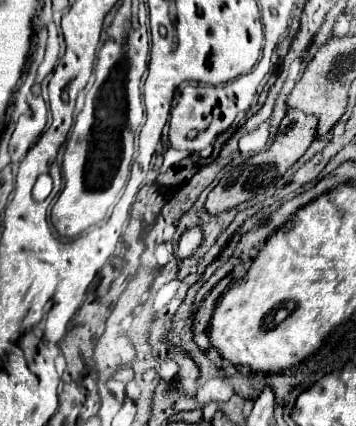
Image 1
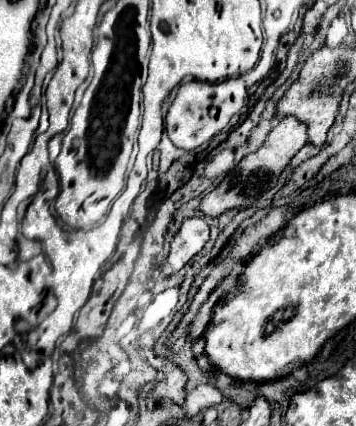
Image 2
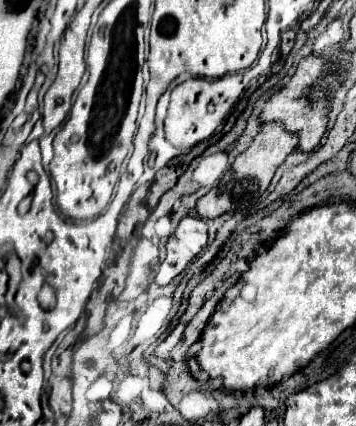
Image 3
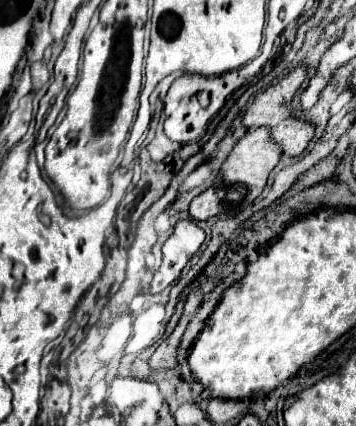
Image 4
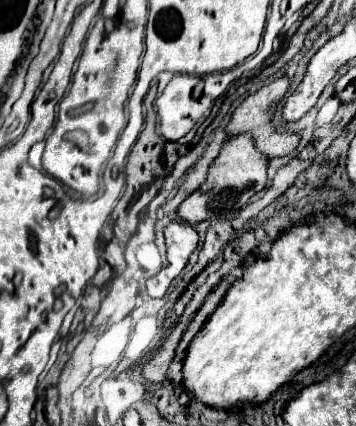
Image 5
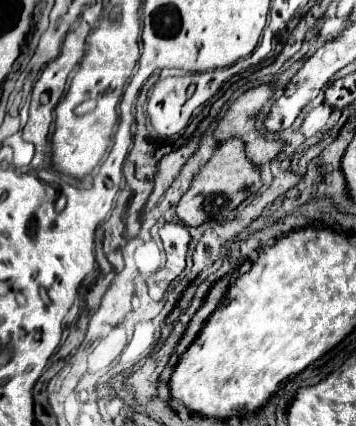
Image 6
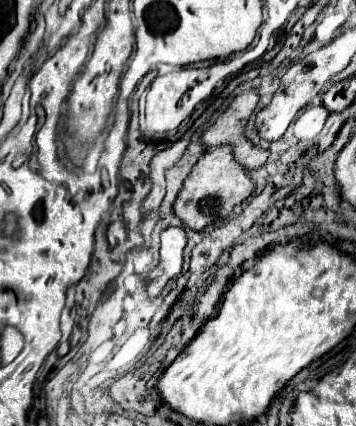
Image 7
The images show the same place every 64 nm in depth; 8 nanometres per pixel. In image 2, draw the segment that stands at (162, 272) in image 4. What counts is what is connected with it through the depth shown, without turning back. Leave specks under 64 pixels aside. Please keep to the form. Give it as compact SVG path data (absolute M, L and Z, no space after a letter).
M186 218L178 230L178 234L170 242L168 260L162 264L162 274L172 276L188 260L192 260L208 242L210 226L202 218Z

